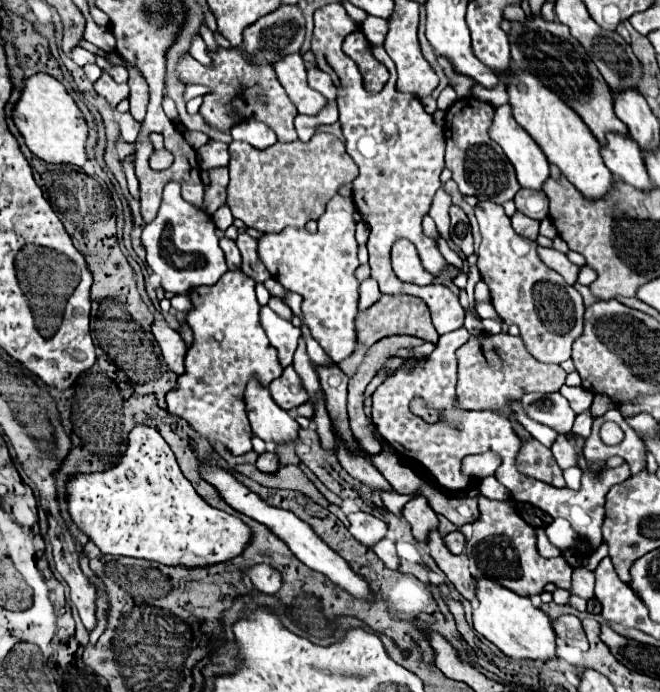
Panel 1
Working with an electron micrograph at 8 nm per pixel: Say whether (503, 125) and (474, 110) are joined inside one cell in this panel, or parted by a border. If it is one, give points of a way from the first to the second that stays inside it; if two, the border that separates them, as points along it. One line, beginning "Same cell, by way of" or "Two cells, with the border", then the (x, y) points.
Two cells, with the border (495, 107), (495, 116), (489, 133), (502, 147), (504, 154), (512, 163), (521, 188)

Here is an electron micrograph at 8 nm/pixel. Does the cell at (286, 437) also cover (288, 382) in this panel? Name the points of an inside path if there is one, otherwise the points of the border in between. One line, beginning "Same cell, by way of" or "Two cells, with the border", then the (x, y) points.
Two cells, with the border (268, 387), (268, 390), (270, 391), (270, 394), (272, 395), (274, 402), (276, 402), (276, 404), (278, 404), (280, 408), (292, 412)

